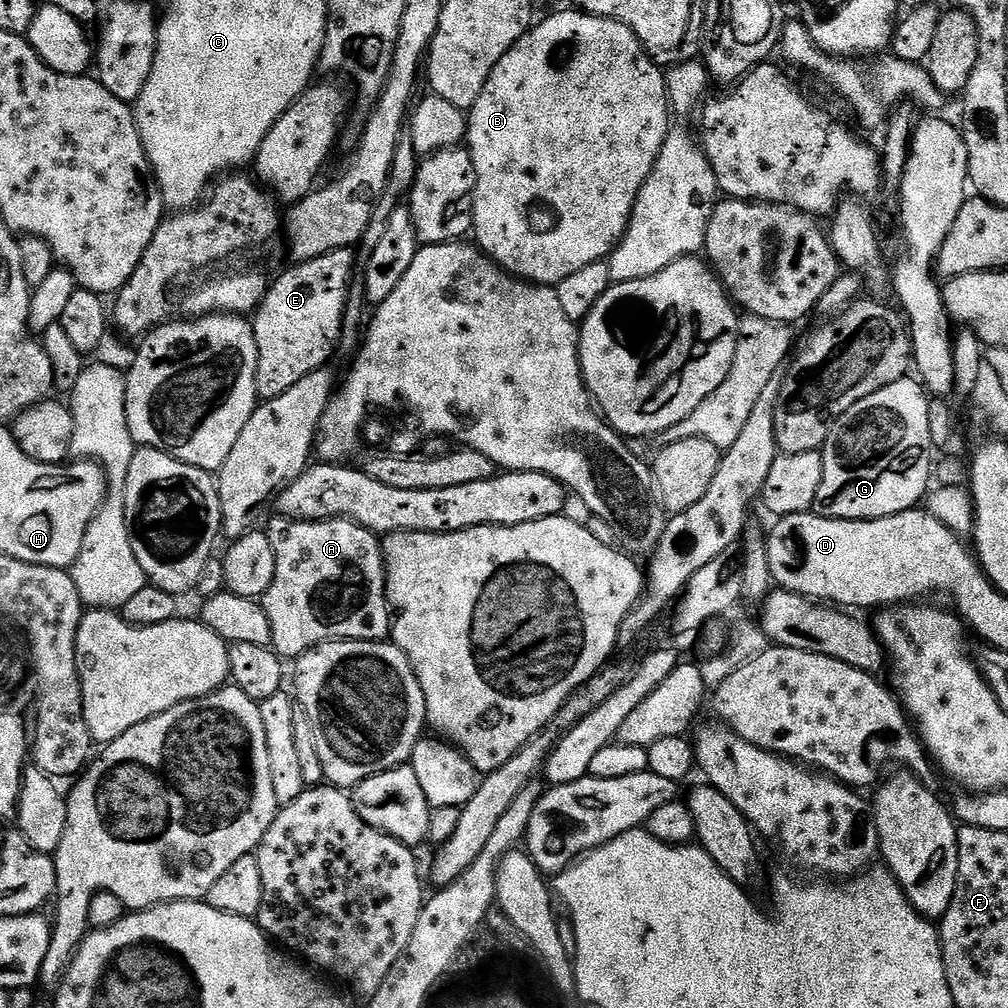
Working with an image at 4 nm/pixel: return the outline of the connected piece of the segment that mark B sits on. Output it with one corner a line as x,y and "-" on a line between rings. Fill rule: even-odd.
579,10
571,11
572,12
556,12
553,16
546,17
541,24
540,21
533,23
525,36
505,54
502,58
502,62
498,62
498,66
494,66
490,78
486,78
486,86
482,86
482,94
478,94
478,102
474,102
474,106
467,113
468,135
466,137
466,147
469,154
472,156
474,170
476,171
476,192
472,196
472,232
474,233
475,243
478,245
480,251
486,253
490,259
493,260
495,264
500,265
504,271
511,272
513,276
521,280
526,280
529,284
543,284
545,286
558,285
562,282
562,278
570,278
570,274
575,274
577,270
582,270
582,266
590,266
590,262
598,262
612,255
613,250
616,249
616,245
619,244
622,237
624,237
624,232
628,228
628,220
632,217
632,211
636,205
638,194
642,190
642,186
646,182
646,178
650,174
650,170
654,166
654,162
666,142
668,129
670,127
670,105
668,102
668,82
665,69
661,67
661,65
654,63
648,56
648,51
642,46
638,34
634,34
634,30
630,30
630,26
626,26
617,20
602,18
601,16
592,16
589,12
581,12
-
560,40
576,40
576,45
578,45
576,60
563,74
556,72
556,68
552,68
552,63
550,63
552,52
558,50

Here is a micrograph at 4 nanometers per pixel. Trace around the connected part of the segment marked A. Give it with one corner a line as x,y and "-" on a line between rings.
276,518
270,532
275,539
274,582
262,597
266,618
270,618
271,649
292,662
311,648
330,640
389,639
393,613
384,585
384,546
381,537
349,520
290,520

